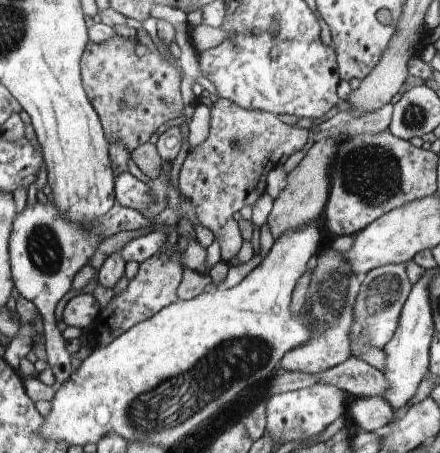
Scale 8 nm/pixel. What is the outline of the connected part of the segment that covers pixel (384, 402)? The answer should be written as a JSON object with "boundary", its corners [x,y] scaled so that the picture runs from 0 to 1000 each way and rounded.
{"boundary":[[[868,874],[800,881],[793,914],[816,945],[814,954],[852,954],[889,936],[898,923],[893,892]]]}

